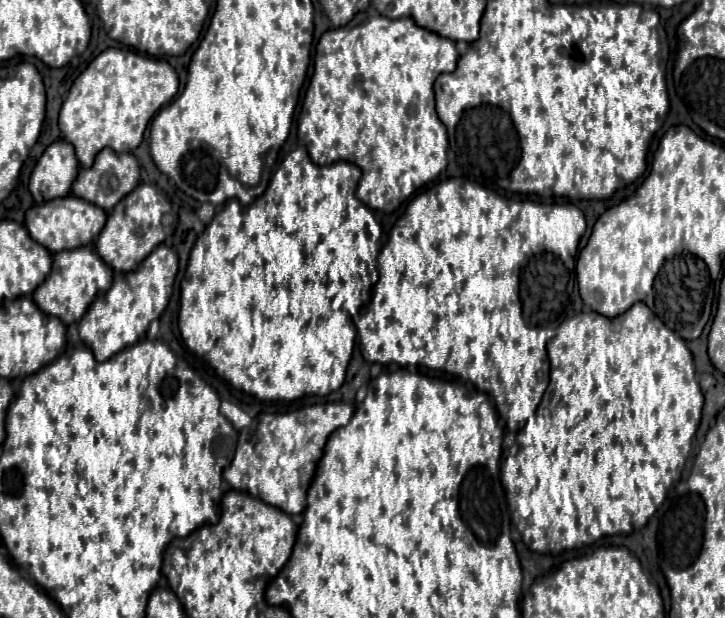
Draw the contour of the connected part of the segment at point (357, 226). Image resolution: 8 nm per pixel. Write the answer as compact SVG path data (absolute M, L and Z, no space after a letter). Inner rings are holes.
M296 148L286 154L280 162L278 170L272 174L266 192L256 198L250 206L242 206L238 200L228 200L224 208L214 216L214 220L206 226L206 230L198 236L192 246L186 274L180 282L180 312L178 312L178 328L180 334L192 352L204 356L204 360L214 366L214 370L226 378L234 388L244 390L260 400L298 400L306 394L326 396L338 390L344 382L344 374L348 362L352 358L356 326L352 322L350 312L358 312L370 296L372 284L378 280L376 258L382 248L382 228L376 222L372 210L356 198L356 186L362 176L362 170L352 162L334 162L330 166L318 166L310 160L306 148Z

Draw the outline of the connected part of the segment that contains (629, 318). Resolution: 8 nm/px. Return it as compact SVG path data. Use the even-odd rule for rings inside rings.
M644 302L632 304L632 308L628 308L624 314L616 318L606 318L598 312L586 310L564 320L558 326L556 336L548 344L548 358L550 358L550 384L542 396L542 402L536 408L536 416L530 418L524 424L524 430L516 434L518 452L510 456L510 450L504 450L500 474L512 520L516 528L520 530L522 540L530 544L532 550L536 552L550 552L550 546L552 546L552 552L556 554L562 550L582 548L608 534L620 534L620 532L630 534L634 530L640 530L648 522L652 512L656 512L656 508L664 502L666 490L674 484L676 478L680 478L680 472L690 454L692 436L696 434L696 428L700 424L704 398L696 380L694 362L692 362L692 354L688 346L684 344L680 336L676 336L670 328L666 328L666 324Z

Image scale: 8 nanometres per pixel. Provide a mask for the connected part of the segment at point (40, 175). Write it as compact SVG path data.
M66 140L52 142L44 154L38 158L32 174L28 190L36 204L44 200L54 200L56 196L70 194L72 180L76 180L80 164L76 154L72 152L72 144Z

